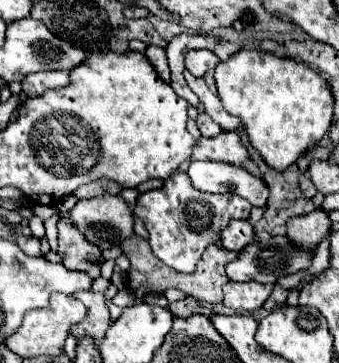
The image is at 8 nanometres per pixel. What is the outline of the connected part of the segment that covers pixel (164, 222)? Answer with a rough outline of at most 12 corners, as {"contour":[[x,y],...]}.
{"contour":[[175,172],[139,194],[153,254],[195,272],[209,244],[251,204],[207,194]]}

